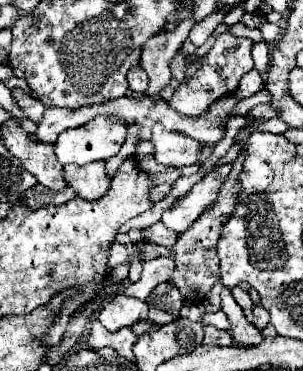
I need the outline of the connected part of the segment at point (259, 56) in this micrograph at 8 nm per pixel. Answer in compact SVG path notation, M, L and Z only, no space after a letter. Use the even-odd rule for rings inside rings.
M259 42L253 46L253 60L255 60L255 70L265 74L269 70L269 46L265 42Z

